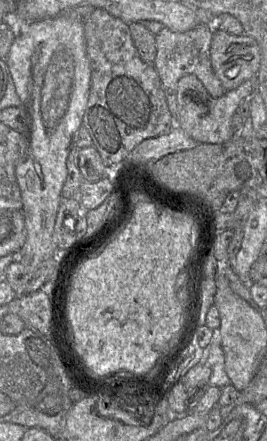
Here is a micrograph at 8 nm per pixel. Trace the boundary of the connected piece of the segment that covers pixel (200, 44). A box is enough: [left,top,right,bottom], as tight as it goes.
[153,25,226,118]

